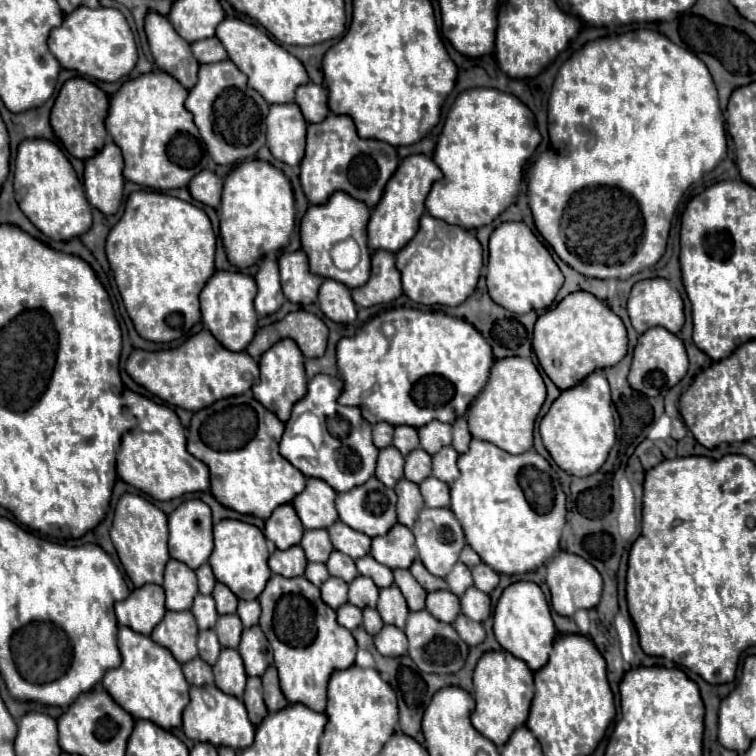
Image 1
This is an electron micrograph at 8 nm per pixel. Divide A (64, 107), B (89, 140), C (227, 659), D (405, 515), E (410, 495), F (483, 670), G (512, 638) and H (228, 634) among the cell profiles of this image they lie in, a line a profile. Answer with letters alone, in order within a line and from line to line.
A B
C
D E
F
G
H

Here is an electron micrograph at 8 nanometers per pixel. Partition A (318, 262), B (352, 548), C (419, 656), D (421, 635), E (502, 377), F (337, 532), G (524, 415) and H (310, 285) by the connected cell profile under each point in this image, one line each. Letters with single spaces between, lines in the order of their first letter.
A
B F
C D
E G
H

